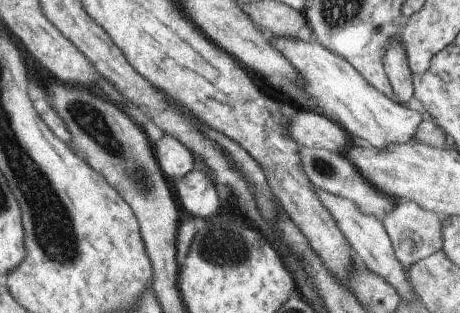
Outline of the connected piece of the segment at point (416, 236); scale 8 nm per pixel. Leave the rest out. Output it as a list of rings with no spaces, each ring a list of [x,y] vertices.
[[[405,199],[395,201],[391,210],[388,210],[380,220],[383,223],[386,235],[389,237],[394,255],[404,269],[416,260],[425,258],[427,255],[441,249],[442,217],[418,207],[411,201]]]

